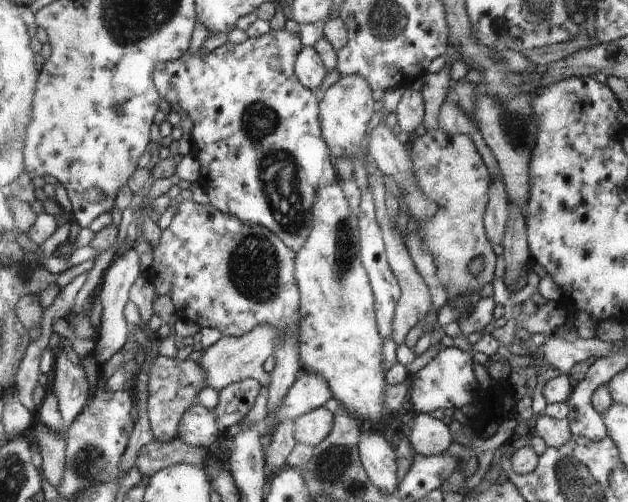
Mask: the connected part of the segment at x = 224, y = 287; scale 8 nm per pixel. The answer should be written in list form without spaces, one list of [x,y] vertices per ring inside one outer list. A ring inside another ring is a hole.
[[[185,200],[177,205],[178,211],[171,225],[163,231],[160,243],[154,247],[154,262],[149,269],[157,283],[161,283],[160,295],[171,291],[171,285],[177,289],[176,315],[183,315],[183,319],[195,321],[201,328],[213,327],[222,336],[241,337],[251,332],[257,325],[271,325],[281,333],[281,347],[275,349],[276,368],[271,371],[267,396],[267,417],[265,423],[269,425],[267,435],[262,435],[261,443],[264,449],[271,443],[277,427],[277,411],[283,405],[287,392],[295,383],[300,355],[297,350],[299,343],[299,290],[297,276],[294,273],[295,254],[279,239],[275,233],[262,225],[248,224],[239,221],[238,217],[227,215],[215,209],[211,204],[197,203]]]

